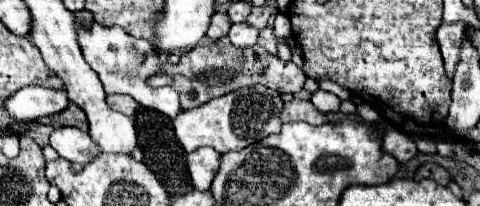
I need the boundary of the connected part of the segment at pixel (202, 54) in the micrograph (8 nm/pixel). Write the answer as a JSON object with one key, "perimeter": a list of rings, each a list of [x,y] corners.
{"perimeter":[[[220,38],[218,42],[210,42],[204,46],[196,46],[180,56],[178,64],[164,62],[160,64],[160,74],[168,74],[172,78],[172,88],[178,90],[182,96],[182,110],[196,108],[212,98],[224,96],[232,90],[264,84],[272,90],[278,90],[280,94],[298,94],[304,88],[306,74],[300,66],[294,62],[284,62],[278,56],[266,52],[262,46],[248,46],[248,48],[236,48],[230,44],[228,38]]]}

